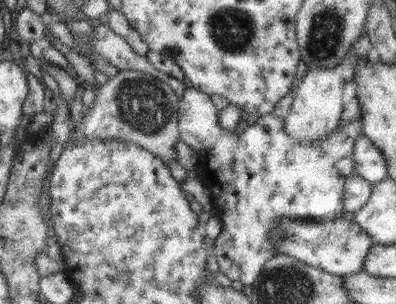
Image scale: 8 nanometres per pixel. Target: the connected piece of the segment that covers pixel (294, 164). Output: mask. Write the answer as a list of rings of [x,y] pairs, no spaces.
[[[106,19],[93,26],[93,35],[88,41],[72,39],[69,28],[63,22],[53,23],[50,32],[65,45],[79,51],[81,55],[94,56],[97,54],[102,60],[111,62],[118,72],[125,70],[147,73],[156,79],[168,83],[178,95],[178,130],[183,143],[195,151],[205,149],[207,157],[213,155],[215,159],[215,177],[209,177],[210,191],[212,192],[213,213],[222,223],[222,232],[215,238],[214,254],[219,264],[220,273],[225,274],[231,281],[240,281],[244,286],[251,286],[259,274],[263,273],[263,265],[278,253],[272,243],[272,231],[277,222],[283,218],[299,218],[305,221],[320,222],[342,217],[344,205],[342,195],[347,177],[355,173],[354,145],[362,132],[362,120],[349,122],[344,128],[336,128],[329,137],[316,141],[297,141],[289,137],[284,130],[284,119],[274,113],[261,117],[260,122],[250,125],[240,135],[223,129],[218,122],[218,113],[211,98],[202,91],[193,87],[186,87],[183,82],[157,71],[156,67],[146,57],[137,55],[130,45],[117,35],[107,24]]]

